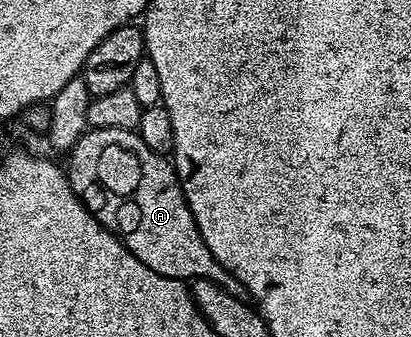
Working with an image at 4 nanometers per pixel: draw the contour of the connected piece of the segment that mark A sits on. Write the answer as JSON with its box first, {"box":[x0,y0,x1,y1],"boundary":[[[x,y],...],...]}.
{"box":[68,128,224,281],"boundary":[[[87,128],[81,139],[68,150],[70,169],[68,176],[72,191],[84,203],[89,213],[114,234],[124,248],[144,267],[152,267],[156,275],[175,277],[181,281],[195,278],[218,279],[224,270],[217,259],[208,251],[200,231],[196,227],[196,219],[184,199],[184,191],[178,182],[178,172],[165,156],[150,150],[142,142],[137,132],[128,129],[96,129]]]}

